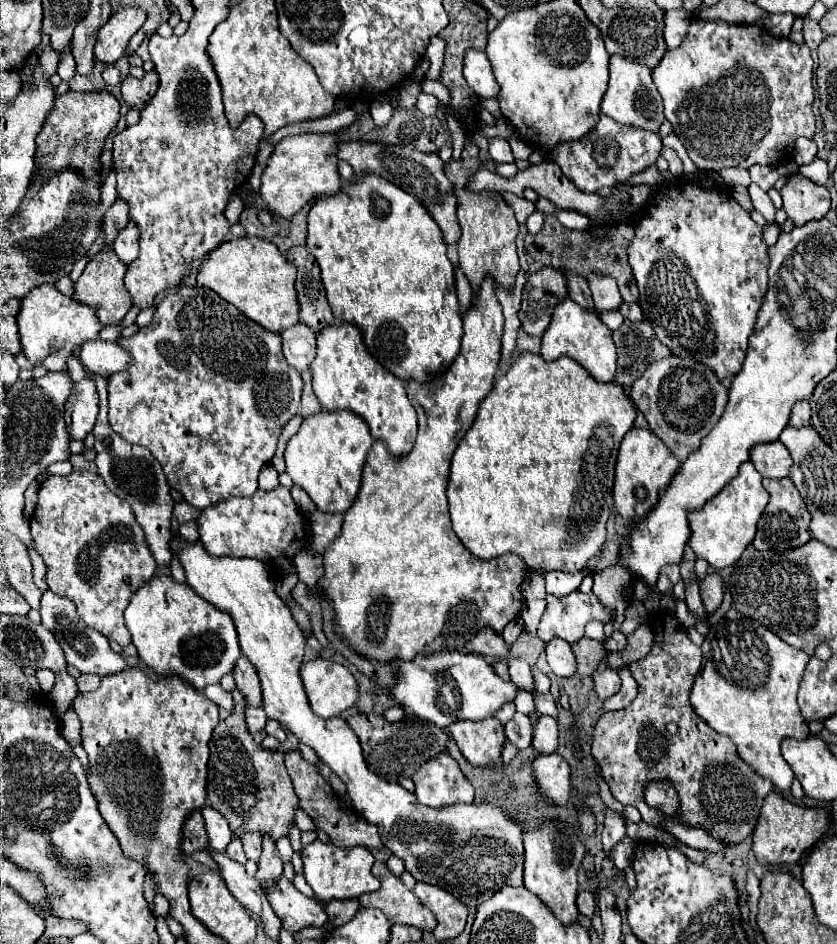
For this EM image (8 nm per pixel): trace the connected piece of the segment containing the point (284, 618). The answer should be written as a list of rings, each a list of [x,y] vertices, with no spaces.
[[[173,535],[169,541],[171,553],[181,561],[181,567],[185,569],[187,585],[205,601],[215,605],[217,609],[225,611],[231,615],[237,635],[239,635],[239,645],[243,655],[255,665],[261,687],[263,687],[263,709],[269,719],[279,721],[283,727],[287,727],[291,733],[297,735],[301,743],[307,743],[313,747],[313,751],[319,755],[321,761],[325,761],[347,785],[347,795],[353,801],[353,809],[369,823],[375,823],[379,827],[379,835],[383,845],[399,859],[403,859],[405,869],[421,883],[429,883],[435,887],[441,887],[449,891],[455,899],[459,899],[467,907],[477,907],[479,903],[487,901],[493,893],[499,889],[513,885],[519,887],[523,885],[523,827],[517,827],[517,821],[503,811],[501,807],[495,807],[491,803],[471,803],[471,805],[449,805],[449,807],[425,807],[415,803],[415,795],[405,791],[397,783],[387,783],[375,773],[371,773],[365,765],[363,753],[359,739],[355,737],[353,729],[341,719],[321,719],[317,717],[307,701],[299,669],[303,663],[303,653],[305,653],[305,637],[297,625],[297,621],[291,615],[291,609],[285,605],[285,601],[279,599],[275,593],[275,577],[267,569],[263,561],[255,561],[251,557],[215,557],[207,553],[207,549],[201,545],[201,541],[189,543],[181,539],[179,535]]]

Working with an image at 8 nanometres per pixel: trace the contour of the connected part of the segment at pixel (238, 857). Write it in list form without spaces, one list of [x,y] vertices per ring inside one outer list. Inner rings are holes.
[[[233,837],[233,841],[227,845],[227,855],[229,855],[233,861],[241,863],[241,865],[247,863],[247,857],[245,857],[245,853],[243,853],[243,845],[241,845],[241,841],[239,841],[237,837]]]

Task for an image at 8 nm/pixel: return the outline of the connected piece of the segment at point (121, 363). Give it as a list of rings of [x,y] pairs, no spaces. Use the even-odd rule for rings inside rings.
[[[101,339],[83,345],[79,359],[89,371],[99,375],[113,375],[131,365],[131,353],[123,345]]]

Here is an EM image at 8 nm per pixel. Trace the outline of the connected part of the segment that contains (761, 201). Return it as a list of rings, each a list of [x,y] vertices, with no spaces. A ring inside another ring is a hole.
[[[753,183],[749,185],[749,195],[751,195],[751,201],[753,201],[753,209],[757,209],[767,221],[775,221],[775,207],[773,207],[769,195]]]

